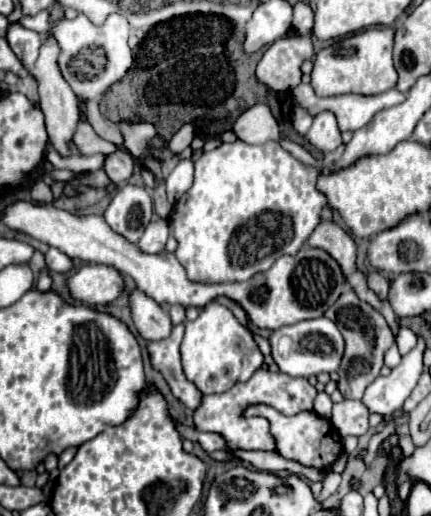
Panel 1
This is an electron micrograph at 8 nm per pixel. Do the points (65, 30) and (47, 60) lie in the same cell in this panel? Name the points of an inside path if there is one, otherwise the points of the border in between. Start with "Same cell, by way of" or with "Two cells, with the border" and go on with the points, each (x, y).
Two cells, with the border (46, 34), (55, 38), (56, 43), (59, 45), (60, 56), (58, 65), (63, 78), (69, 83), (73, 91)

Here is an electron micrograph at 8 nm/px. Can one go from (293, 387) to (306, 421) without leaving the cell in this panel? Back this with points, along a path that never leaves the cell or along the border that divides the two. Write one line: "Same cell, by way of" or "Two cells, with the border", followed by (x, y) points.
Two cells, with the border (258, 405), (271, 406), (271, 408), (275, 408), (275, 410), (278, 410), (285, 416), (296, 416), (301, 412), (314, 411)

